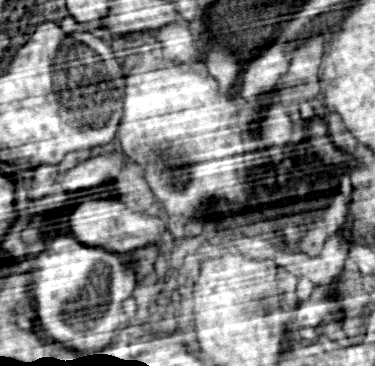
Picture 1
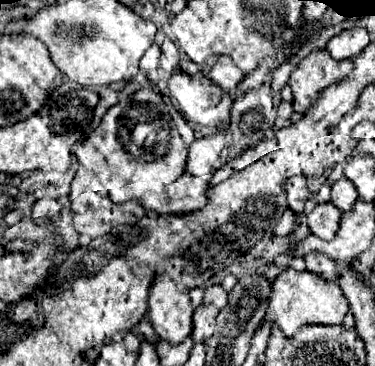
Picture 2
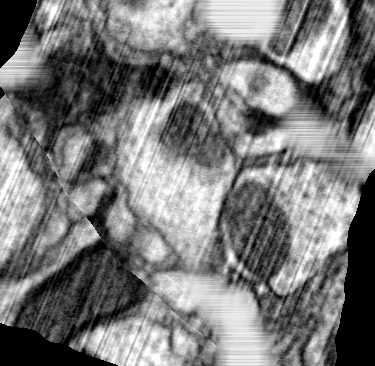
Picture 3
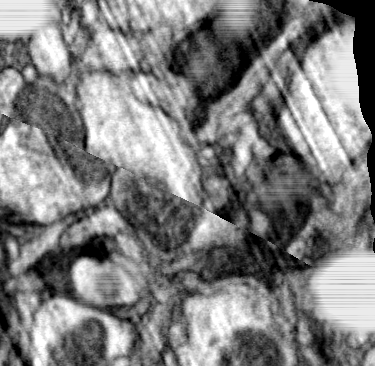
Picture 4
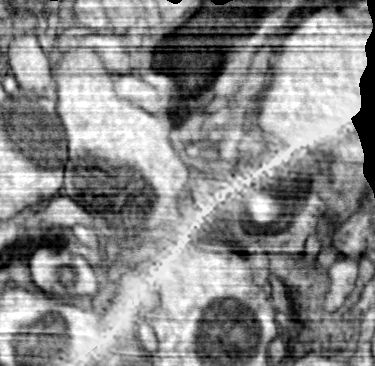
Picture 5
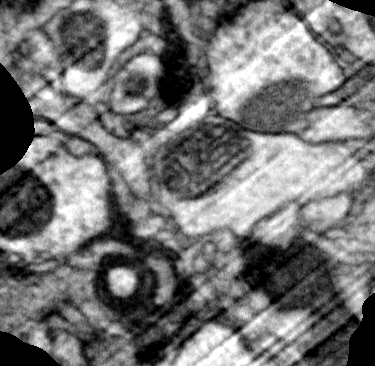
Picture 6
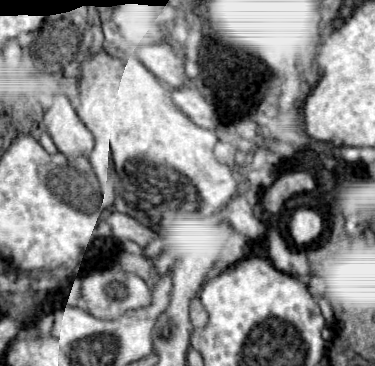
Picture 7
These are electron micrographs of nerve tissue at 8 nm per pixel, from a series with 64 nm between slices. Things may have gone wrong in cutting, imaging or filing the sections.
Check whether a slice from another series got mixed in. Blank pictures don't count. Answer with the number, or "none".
2

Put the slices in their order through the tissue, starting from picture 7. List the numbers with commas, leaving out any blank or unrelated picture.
7, 6, 5, 4, 3, 1

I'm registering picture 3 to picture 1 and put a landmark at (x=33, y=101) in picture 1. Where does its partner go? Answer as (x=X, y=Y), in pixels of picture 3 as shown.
(x=311, y=223)

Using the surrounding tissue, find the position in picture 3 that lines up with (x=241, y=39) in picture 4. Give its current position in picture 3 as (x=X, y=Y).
(x=64, y=296)

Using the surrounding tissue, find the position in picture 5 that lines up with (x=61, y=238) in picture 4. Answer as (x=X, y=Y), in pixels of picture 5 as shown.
(x=19, y=231)

